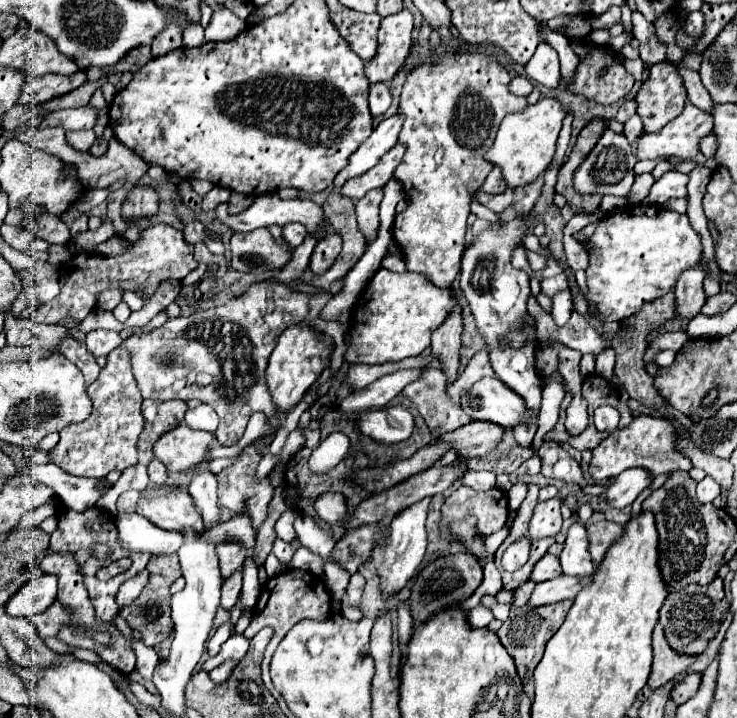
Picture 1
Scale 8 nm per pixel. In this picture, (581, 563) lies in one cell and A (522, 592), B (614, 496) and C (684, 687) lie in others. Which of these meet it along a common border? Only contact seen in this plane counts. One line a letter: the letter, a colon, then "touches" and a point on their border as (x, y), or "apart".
A: apart
B: apart
C: apart

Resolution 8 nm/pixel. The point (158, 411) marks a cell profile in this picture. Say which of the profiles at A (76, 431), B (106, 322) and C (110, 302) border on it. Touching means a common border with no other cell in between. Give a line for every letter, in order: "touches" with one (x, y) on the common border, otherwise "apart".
A: touches (143, 424)
B: apart
C: apart

